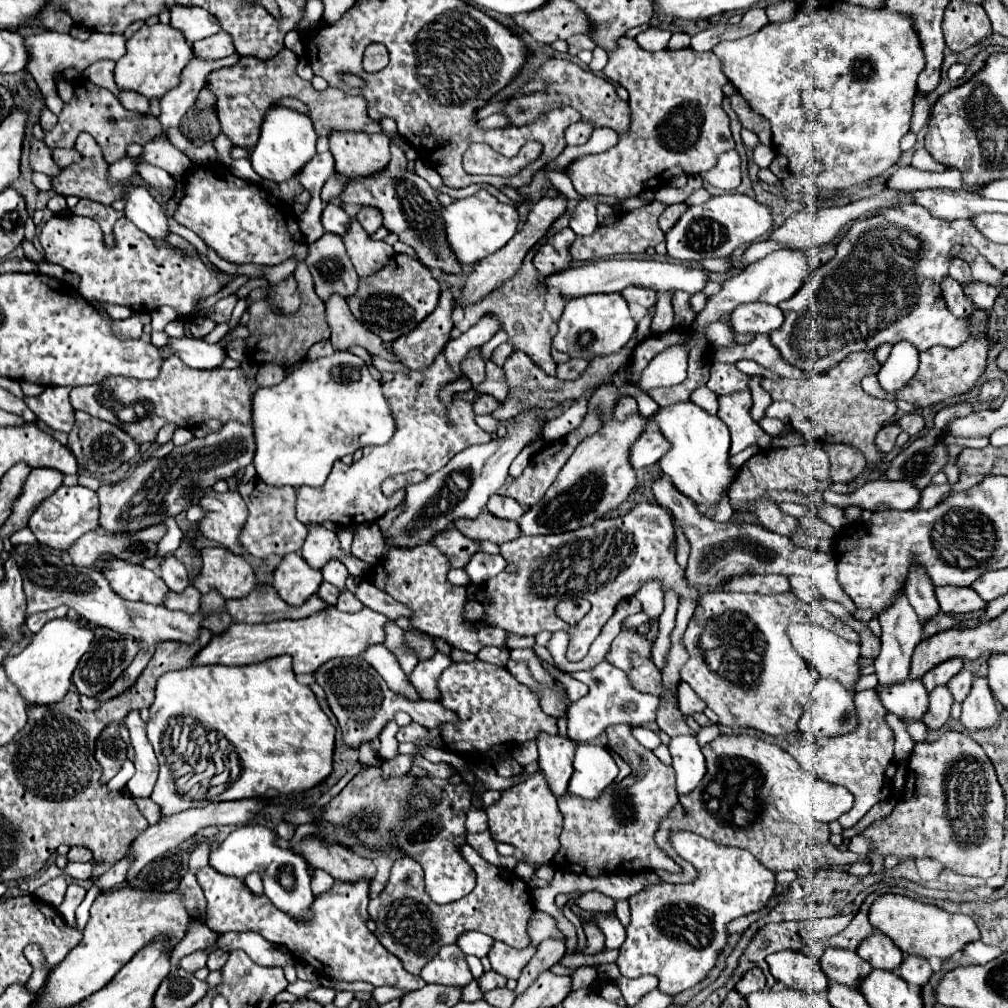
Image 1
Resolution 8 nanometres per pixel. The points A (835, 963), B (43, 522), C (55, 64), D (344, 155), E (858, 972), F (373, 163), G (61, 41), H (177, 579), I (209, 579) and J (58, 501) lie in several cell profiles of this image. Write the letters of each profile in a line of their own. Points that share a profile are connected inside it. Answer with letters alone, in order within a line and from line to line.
A E
B J
C G
D F
H
I

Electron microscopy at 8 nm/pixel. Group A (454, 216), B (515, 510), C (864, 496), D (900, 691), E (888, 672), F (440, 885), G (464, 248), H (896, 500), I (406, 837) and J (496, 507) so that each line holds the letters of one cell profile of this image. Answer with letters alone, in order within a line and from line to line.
A G
B J
C H
D
E
F I

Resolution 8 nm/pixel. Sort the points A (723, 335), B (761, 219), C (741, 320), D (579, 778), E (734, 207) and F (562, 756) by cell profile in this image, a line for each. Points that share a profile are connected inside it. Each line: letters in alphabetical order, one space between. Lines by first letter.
A
B E
C
D
F

